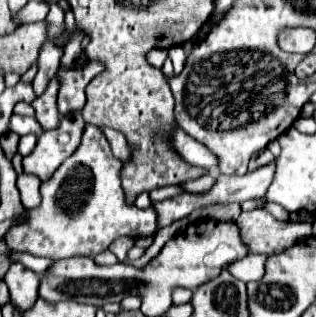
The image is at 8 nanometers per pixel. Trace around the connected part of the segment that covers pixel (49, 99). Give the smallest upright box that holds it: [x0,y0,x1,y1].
[32,76,60,130]

